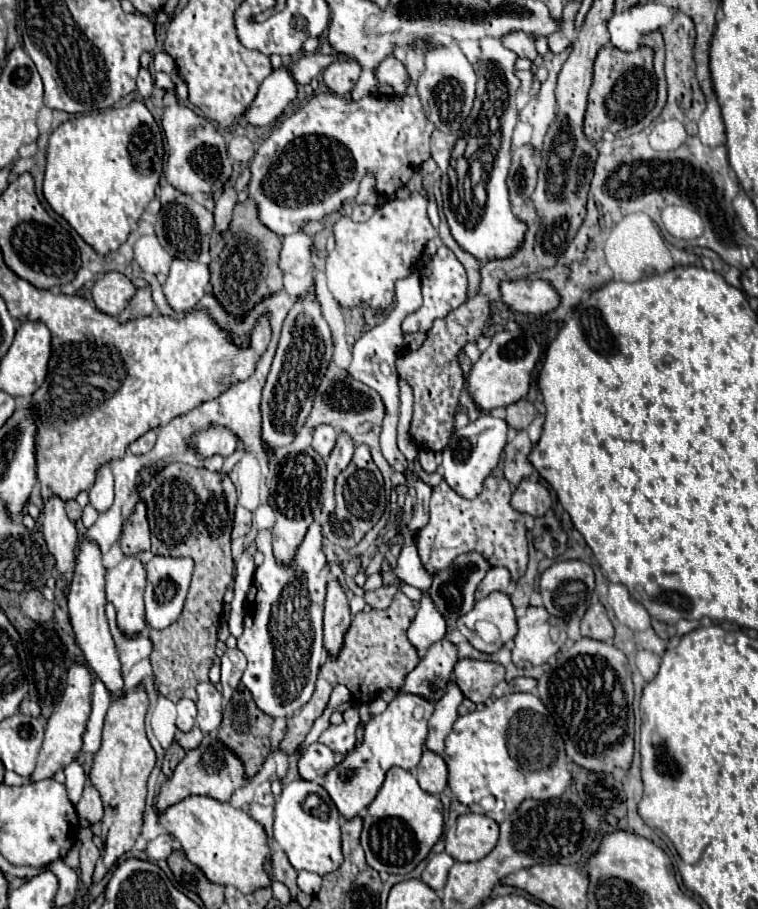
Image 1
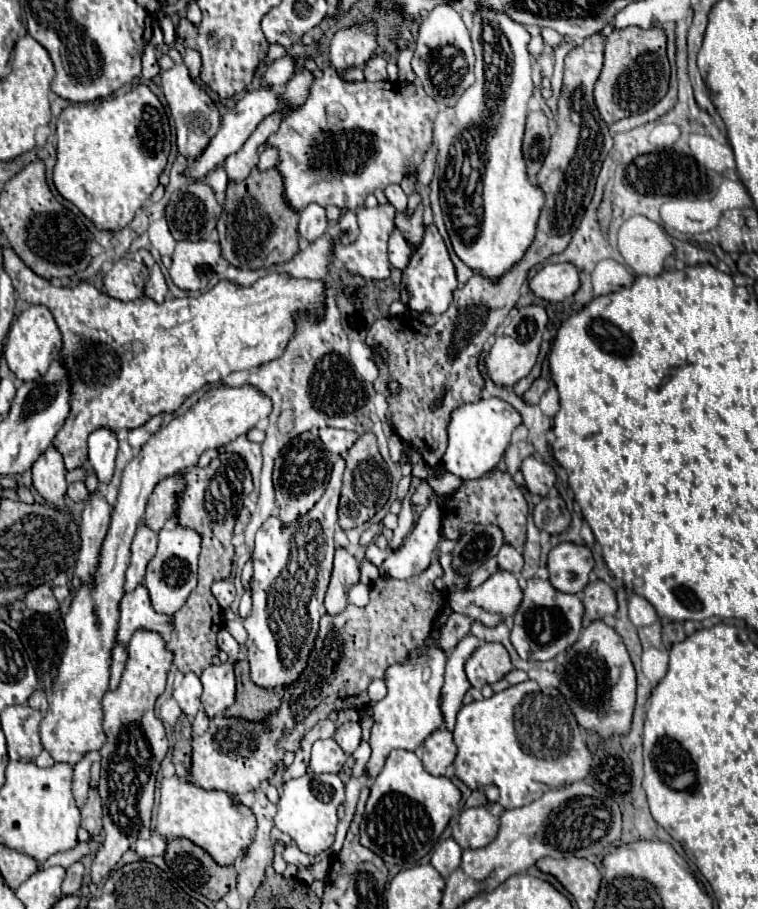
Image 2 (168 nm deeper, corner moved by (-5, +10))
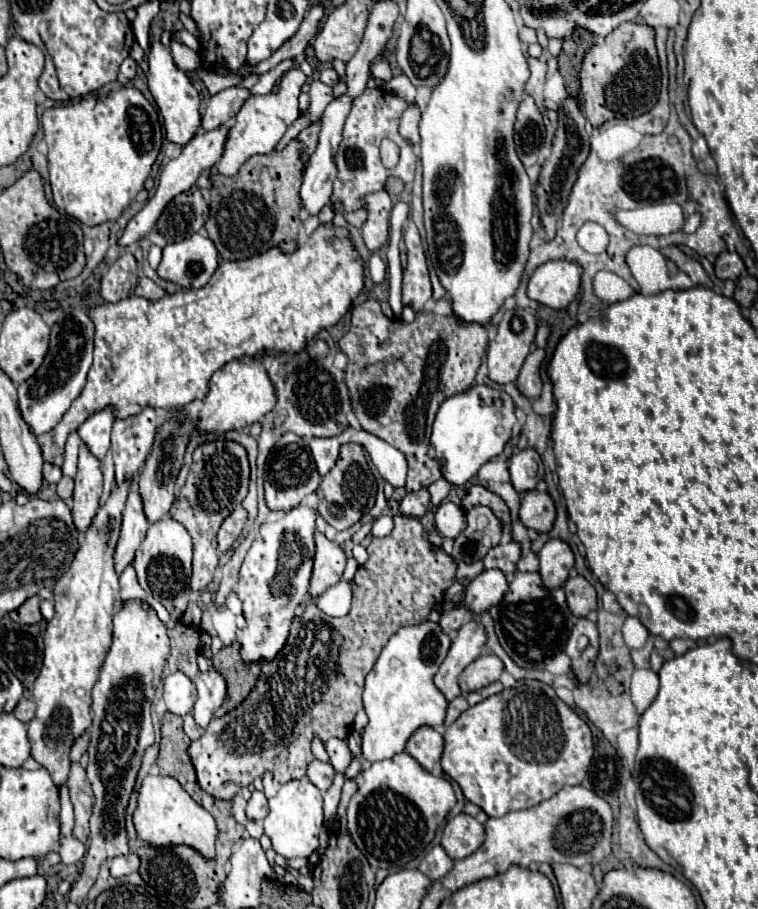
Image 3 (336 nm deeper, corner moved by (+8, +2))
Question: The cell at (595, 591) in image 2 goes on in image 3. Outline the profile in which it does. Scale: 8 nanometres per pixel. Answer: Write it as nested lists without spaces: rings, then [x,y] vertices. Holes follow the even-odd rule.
[[[581,575],[569,577],[563,589],[567,595],[567,605],[575,617],[587,617],[591,611],[597,611],[597,593]]]

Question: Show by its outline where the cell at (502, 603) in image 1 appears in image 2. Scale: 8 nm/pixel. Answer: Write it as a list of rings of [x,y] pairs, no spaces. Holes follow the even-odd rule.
[[[496,571],[482,585],[472,591],[454,591],[448,597],[452,611],[482,621],[484,625],[498,625],[506,615],[514,615],[522,601],[522,591],[510,571]]]

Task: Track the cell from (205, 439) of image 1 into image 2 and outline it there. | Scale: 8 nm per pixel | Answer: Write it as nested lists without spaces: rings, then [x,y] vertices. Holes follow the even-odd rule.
[[[220,385],[214,391],[210,389],[184,415],[172,419],[166,427],[160,427],[140,449],[140,453],[126,465],[118,501],[112,509],[112,521],[98,555],[92,583],[84,583],[76,589],[70,609],[64,617],[66,651],[54,681],[52,701],[40,727],[42,745],[54,761],[76,765],[88,751],[100,749],[106,741],[106,735],[102,731],[102,697],[108,691],[110,681],[110,655],[116,643],[120,599],[124,595],[124,573],[130,559],[130,543],[138,523],[144,517],[148,495],[158,481],[176,475],[190,465],[196,465],[198,457],[206,449],[218,449],[234,441],[236,437],[246,435],[262,417],[268,417],[270,411],[270,399],[266,399],[266,395],[258,391],[258,387]]]

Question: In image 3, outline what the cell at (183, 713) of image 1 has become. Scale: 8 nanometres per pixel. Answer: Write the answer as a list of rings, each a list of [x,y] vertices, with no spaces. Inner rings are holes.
[[[173,671],[167,679],[165,679],[165,687],[163,687],[163,699],[167,709],[173,715],[187,715],[193,709],[193,703],[197,699],[197,689],[193,685],[193,681],[181,673],[181,671]]]

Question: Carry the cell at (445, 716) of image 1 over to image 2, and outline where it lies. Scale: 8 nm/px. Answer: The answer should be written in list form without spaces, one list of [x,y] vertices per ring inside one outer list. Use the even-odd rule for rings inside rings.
[[[468,633],[464,639],[460,639],[460,643],[454,647],[454,651],[448,657],[444,687],[442,687],[442,713],[444,713],[444,725],[448,729],[454,729],[456,713],[462,707],[462,697],[472,687],[464,673],[464,663],[478,647],[480,647],[480,639]]]

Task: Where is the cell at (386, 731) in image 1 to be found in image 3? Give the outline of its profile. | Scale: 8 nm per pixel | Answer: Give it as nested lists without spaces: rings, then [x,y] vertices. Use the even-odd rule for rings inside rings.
[[[425,621],[421,625],[401,627],[383,647],[373,671],[365,679],[363,691],[363,705],[369,717],[363,729],[363,757],[369,763],[403,753],[407,739],[419,727],[443,727],[447,701],[433,687],[433,675],[447,657],[449,645],[449,635],[441,631],[439,623]]]

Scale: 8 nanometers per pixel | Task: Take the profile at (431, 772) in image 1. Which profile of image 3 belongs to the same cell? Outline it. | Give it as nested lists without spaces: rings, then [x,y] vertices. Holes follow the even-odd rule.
[[[419,727],[407,741],[405,751],[427,771],[431,771],[443,753],[443,737],[433,727]]]

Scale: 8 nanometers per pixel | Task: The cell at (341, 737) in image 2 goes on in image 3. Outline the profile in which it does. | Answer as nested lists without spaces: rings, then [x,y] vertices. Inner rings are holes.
[[[331,737],[329,741],[325,741],[325,749],[329,753],[329,761],[335,767],[335,771],[345,773],[347,765],[351,763],[351,751],[347,747],[347,741],[345,739],[337,739],[337,737]]]

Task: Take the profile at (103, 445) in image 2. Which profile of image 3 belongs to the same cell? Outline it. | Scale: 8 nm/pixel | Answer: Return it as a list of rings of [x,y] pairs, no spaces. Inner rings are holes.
[[[105,409],[99,413],[93,413],[79,429],[79,437],[83,441],[83,445],[93,453],[95,459],[103,461],[105,453],[109,449],[109,435],[111,435],[111,427],[113,427],[113,411]]]

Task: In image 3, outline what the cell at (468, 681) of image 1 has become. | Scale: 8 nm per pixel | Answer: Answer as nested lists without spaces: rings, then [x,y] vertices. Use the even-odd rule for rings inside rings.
[[[485,653],[465,667],[465,671],[459,675],[459,685],[465,691],[479,691],[489,683],[497,681],[501,673],[503,673],[501,659],[493,653]]]

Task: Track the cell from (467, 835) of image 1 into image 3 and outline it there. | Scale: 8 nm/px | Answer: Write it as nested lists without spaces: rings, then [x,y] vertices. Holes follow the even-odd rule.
[[[459,813],[457,817],[447,821],[441,837],[441,847],[447,851],[451,859],[463,859],[477,851],[483,839],[485,839],[483,825],[475,817]]]

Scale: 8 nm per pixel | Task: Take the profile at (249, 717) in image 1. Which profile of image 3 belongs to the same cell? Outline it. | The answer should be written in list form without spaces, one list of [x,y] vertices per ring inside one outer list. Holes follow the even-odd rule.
[[[233,643],[231,647],[225,647],[217,655],[213,655],[213,667],[227,681],[227,703],[221,707],[221,711],[215,713],[219,717],[219,715],[225,715],[227,711],[239,707],[247,699],[247,695],[251,693],[251,689],[257,683],[261,669],[259,667],[245,667],[241,663],[237,643]]]

